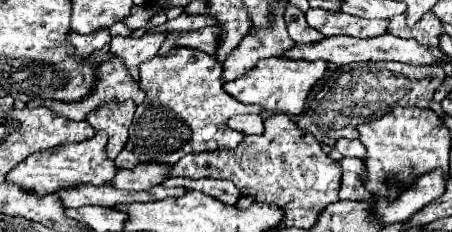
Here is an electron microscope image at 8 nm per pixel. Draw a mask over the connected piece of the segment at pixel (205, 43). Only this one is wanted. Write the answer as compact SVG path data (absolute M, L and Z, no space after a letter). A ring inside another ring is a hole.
M206 26L206 28L194 30L194 32L172 32L162 42L158 54L166 56L170 50L176 50L176 48L192 48L192 50L202 50L202 52L214 56L218 36L220 36L218 26Z

